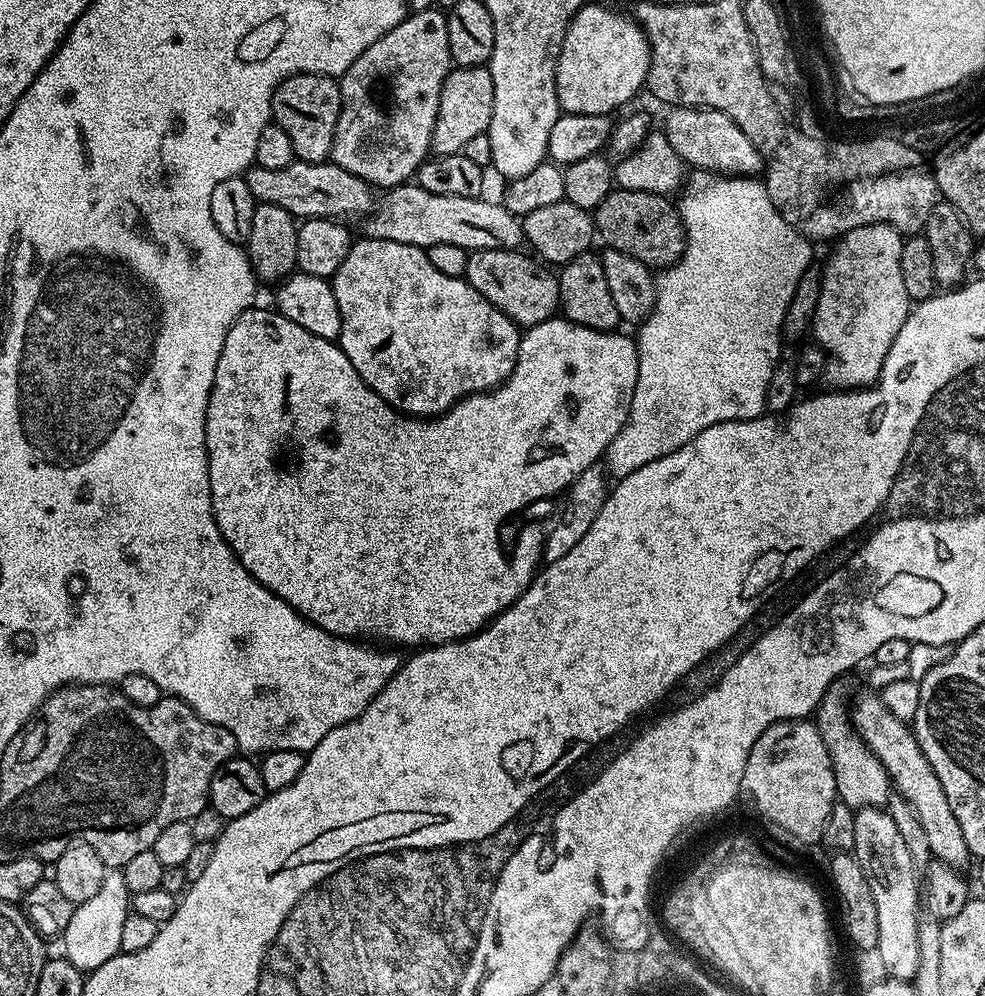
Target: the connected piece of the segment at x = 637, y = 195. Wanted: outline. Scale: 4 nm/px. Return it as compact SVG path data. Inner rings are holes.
M616 188L594 209L594 219L599 239L607 247L622 250L653 270L677 264L684 252L684 223L679 207L669 197Z

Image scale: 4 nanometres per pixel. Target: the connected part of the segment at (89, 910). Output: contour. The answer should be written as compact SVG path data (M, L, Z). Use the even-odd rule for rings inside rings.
M109 870L106 878L102 878L101 888L89 900L76 905L70 918L70 926L66 926L62 937L63 955L85 974L102 966L102 962L110 962L110 958L121 953L122 922L126 922L129 911L130 893L124 873L120 870Z

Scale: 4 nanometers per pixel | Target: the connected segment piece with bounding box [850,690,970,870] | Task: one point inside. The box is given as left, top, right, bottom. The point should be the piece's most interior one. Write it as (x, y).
(892, 740)

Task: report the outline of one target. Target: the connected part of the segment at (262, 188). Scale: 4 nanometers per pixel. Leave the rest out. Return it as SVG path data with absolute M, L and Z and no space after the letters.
M296 160L282 170L253 166L248 169L246 179L259 203L282 206L282 210L297 218L363 218L374 208L373 185L358 178L358 174L350 174L350 170L342 170L342 166L331 162L311 164Z

